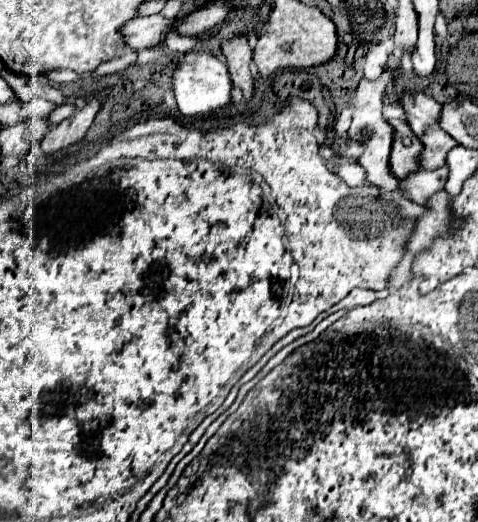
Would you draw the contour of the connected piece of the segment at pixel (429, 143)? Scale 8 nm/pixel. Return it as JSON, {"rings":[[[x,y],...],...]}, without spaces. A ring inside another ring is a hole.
{"rings":[[[440,128],[430,130],[420,140],[424,142],[424,154],[422,154],[422,158],[426,158],[426,160],[422,160],[422,162],[426,162],[426,170],[442,168],[446,164],[448,152],[452,148],[460,146],[448,132],[442,132]]]}

